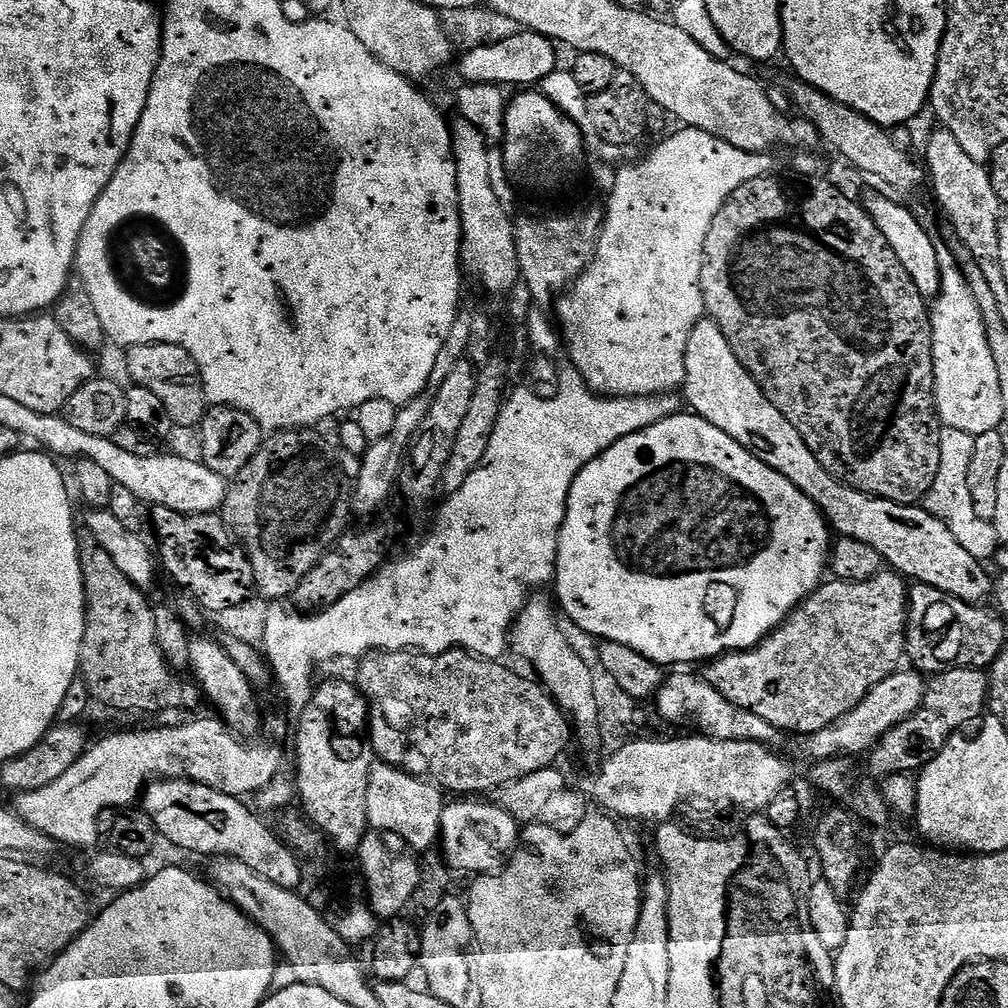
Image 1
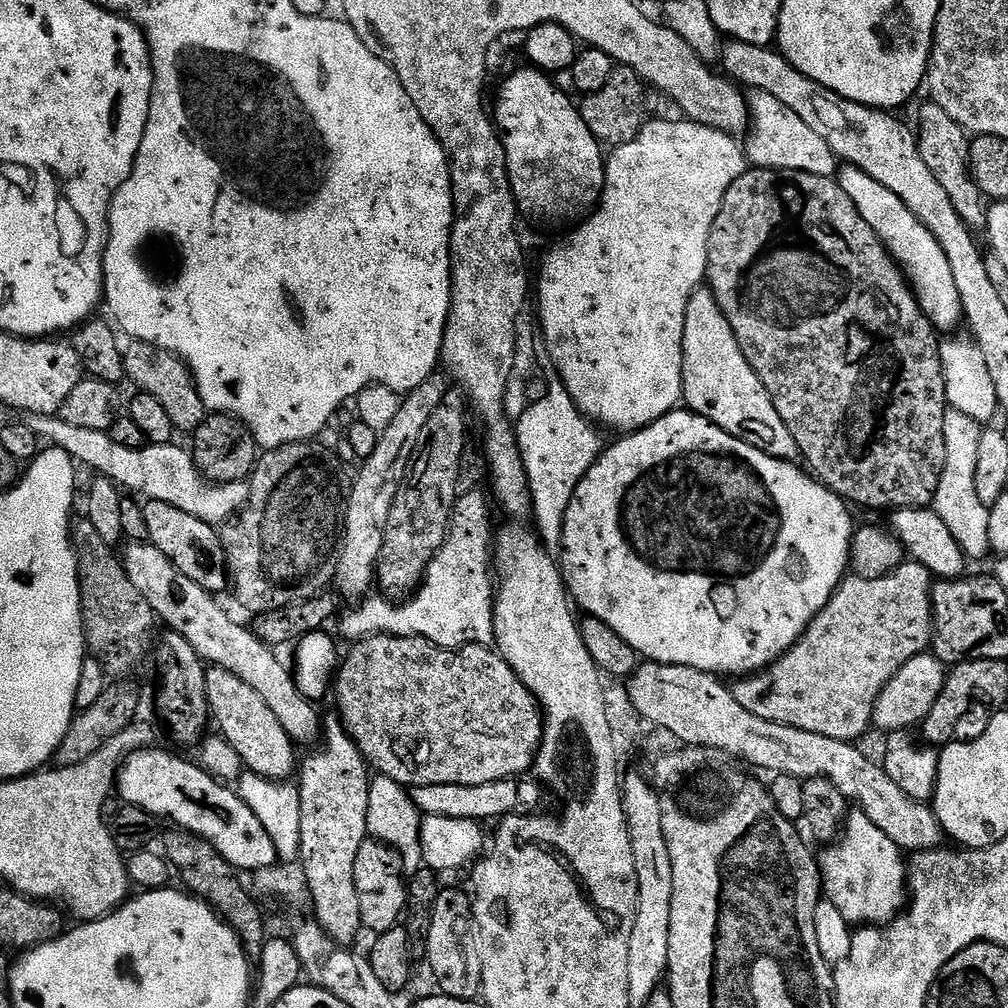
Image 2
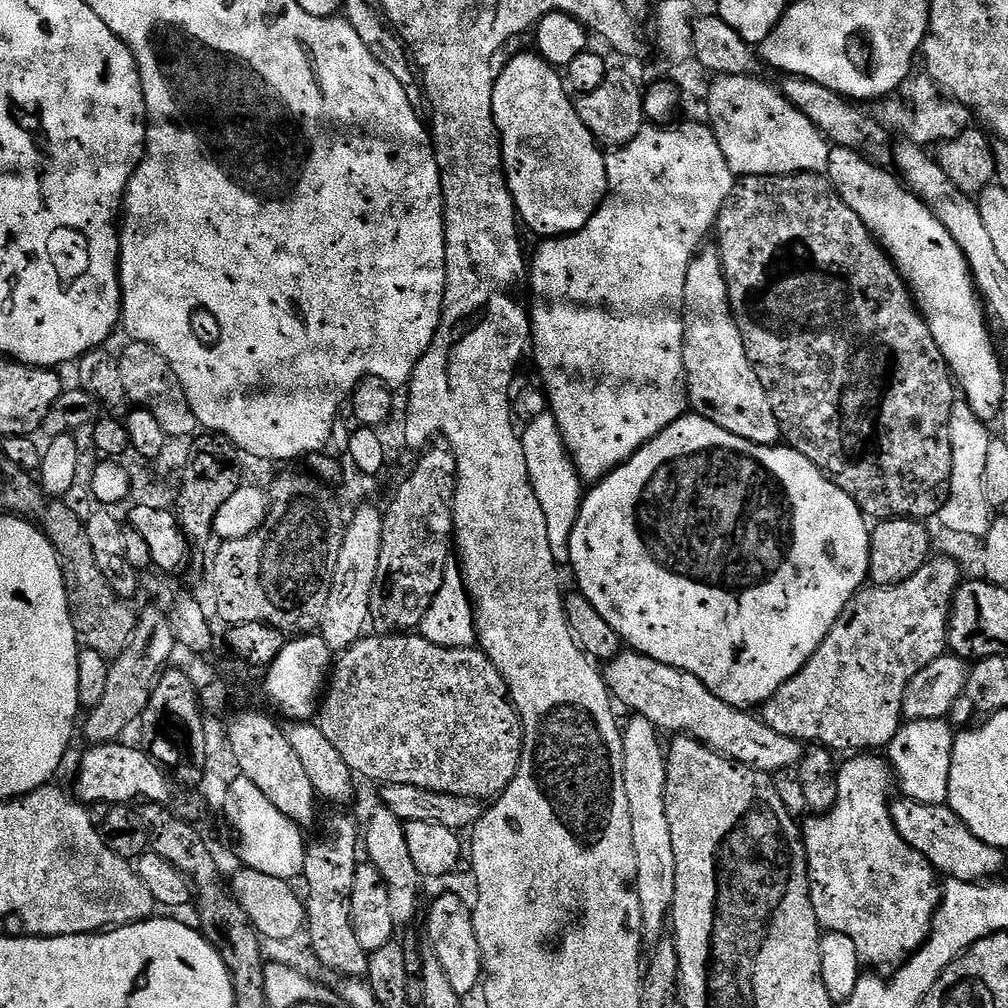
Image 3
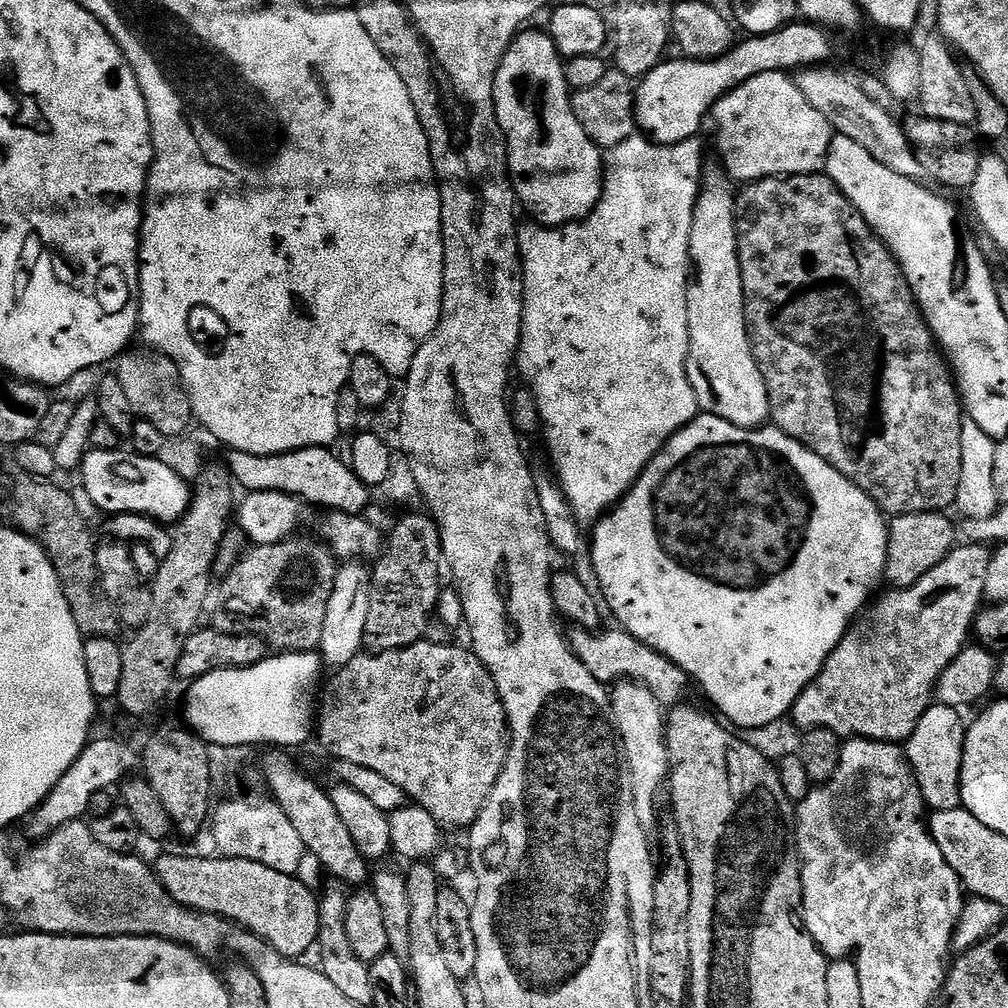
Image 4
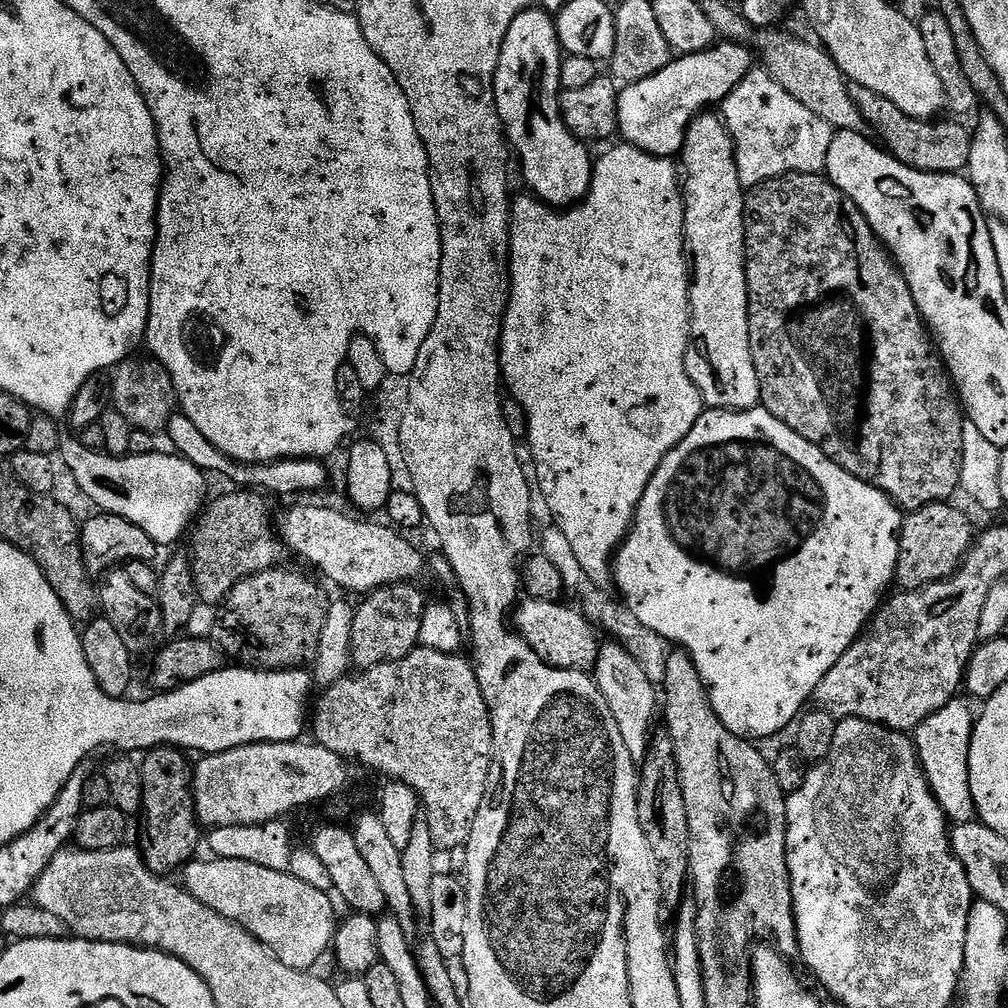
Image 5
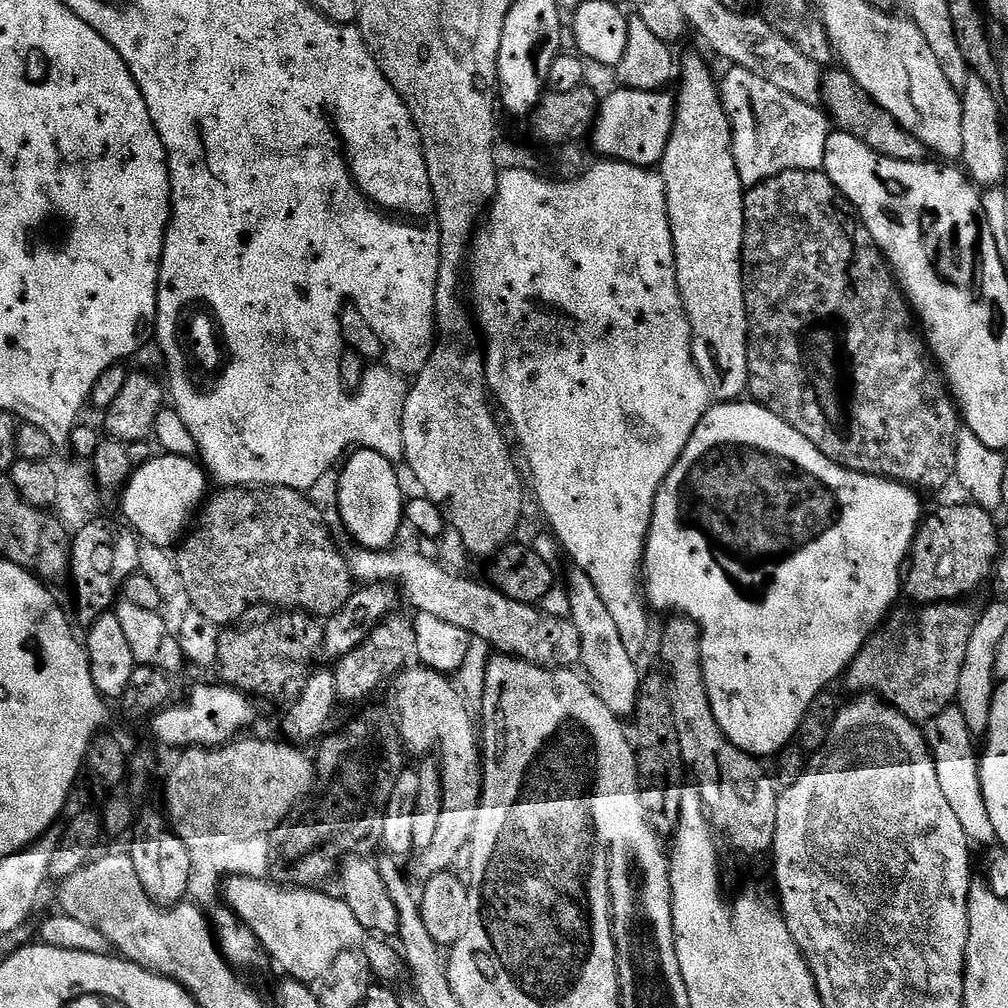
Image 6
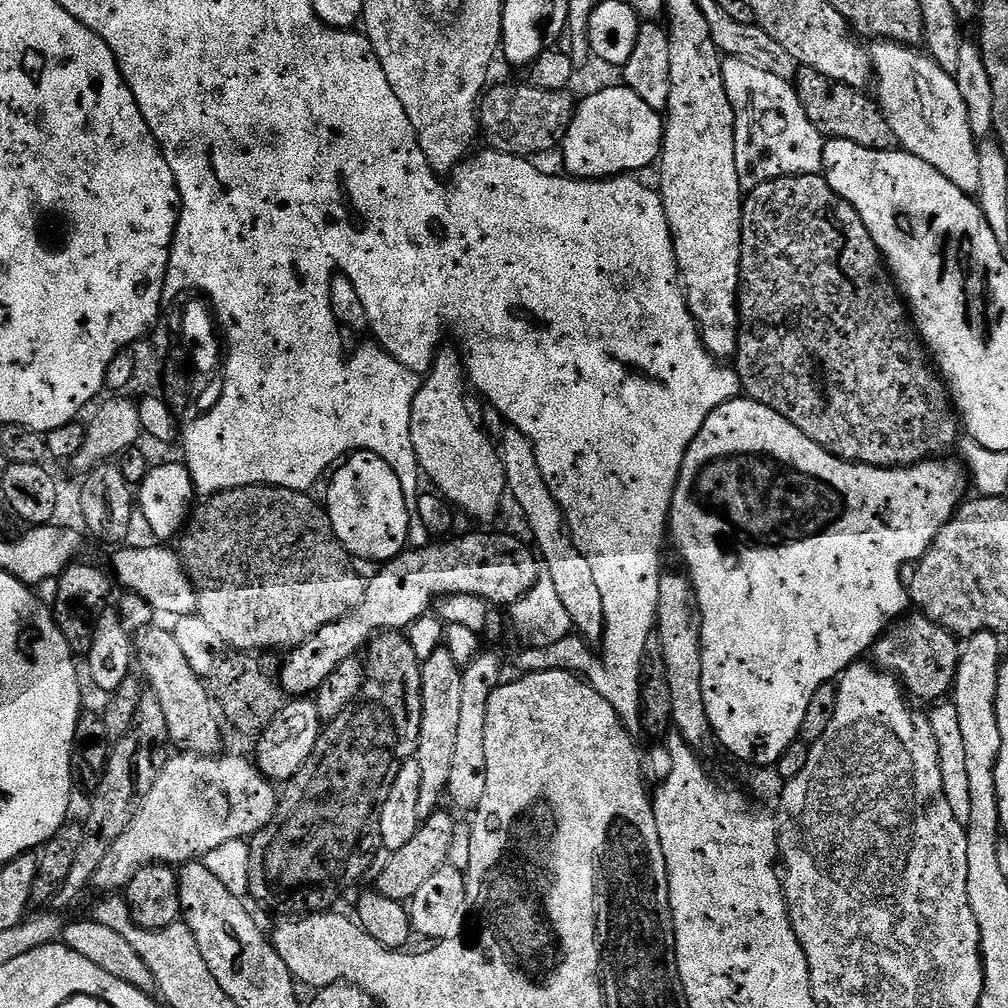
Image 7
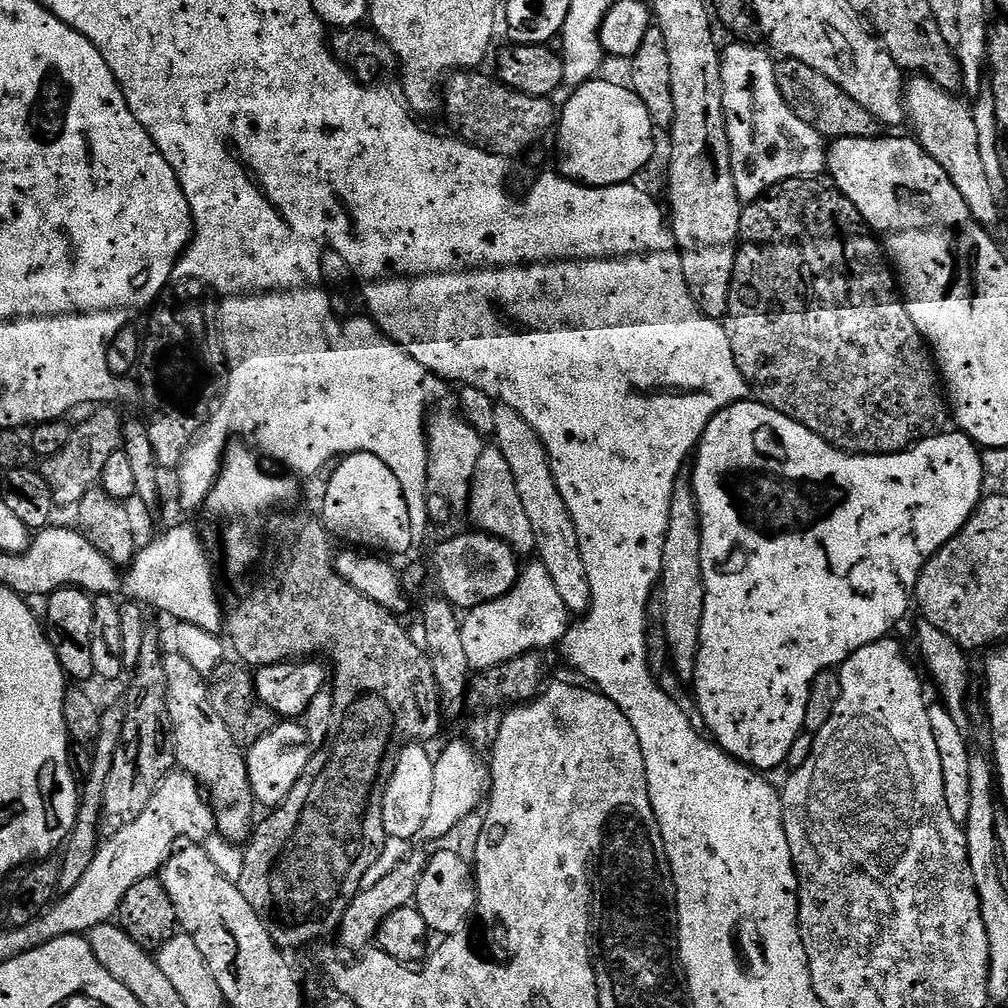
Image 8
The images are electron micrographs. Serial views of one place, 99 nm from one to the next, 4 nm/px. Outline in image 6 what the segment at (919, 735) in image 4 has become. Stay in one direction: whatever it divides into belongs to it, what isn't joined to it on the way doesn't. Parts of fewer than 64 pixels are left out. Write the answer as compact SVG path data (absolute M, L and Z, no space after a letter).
M957 706L942 710L934 719L926 725L928 737L928 749L932 751L934 766L938 770L938 783L942 786L942 794L946 802L950 802L954 814L958 817L958 823L967 834L973 845L991 845L996 840L996 831L990 822L990 814L986 810L986 802L980 785L980 761L978 748L975 748L974 737L966 726L966 719L962 710Z

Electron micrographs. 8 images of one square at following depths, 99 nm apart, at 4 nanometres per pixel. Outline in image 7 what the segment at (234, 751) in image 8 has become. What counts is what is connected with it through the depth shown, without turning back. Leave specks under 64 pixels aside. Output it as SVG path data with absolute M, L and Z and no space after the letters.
M156 627L137 633L134 658L139 671L148 681L150 690L155 693L165 711L172 744L178 746L177 749L194 752L196 755L215 755L223 748L221 721L211 691L204 686L203 677L196 675L194 668L190 666L175 633Z

